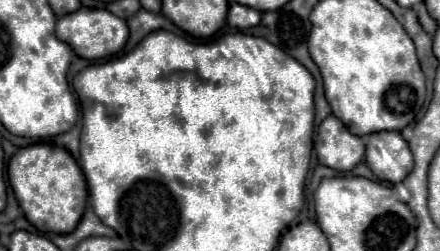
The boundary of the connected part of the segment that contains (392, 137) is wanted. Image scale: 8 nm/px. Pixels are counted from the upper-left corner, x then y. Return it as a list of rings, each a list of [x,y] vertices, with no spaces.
[[[381,131],[375,135],[367,135],[365,143],[365,163],[377,179],[401,183],[413,171],[413,155],[401,133]]]

